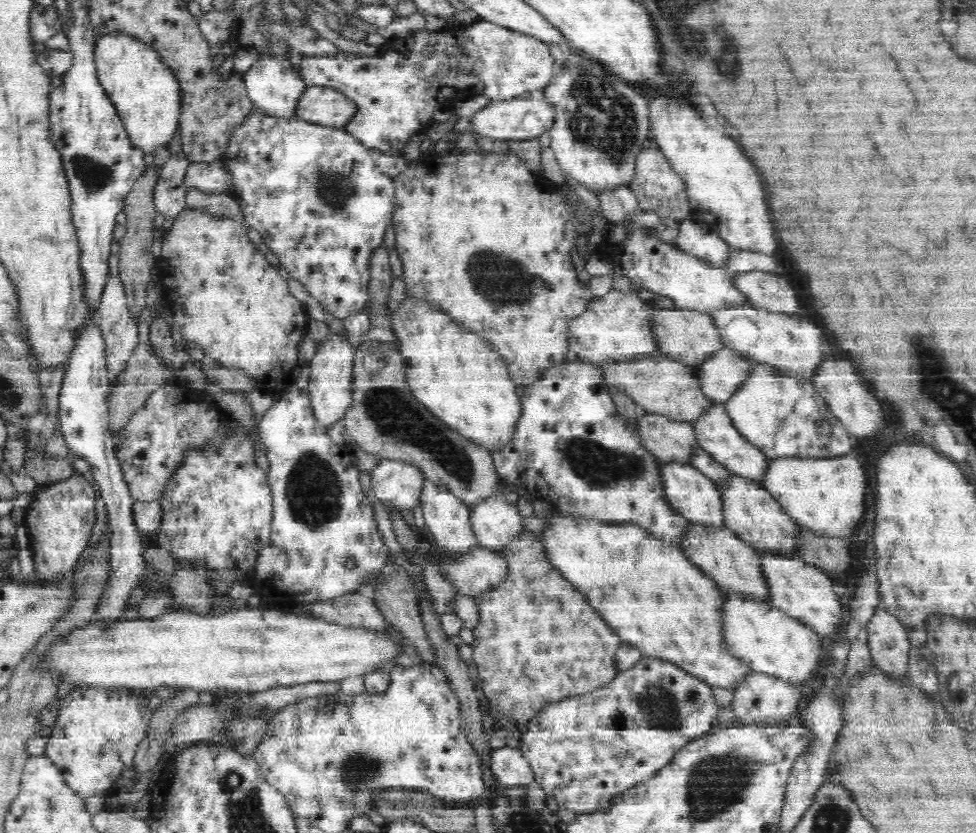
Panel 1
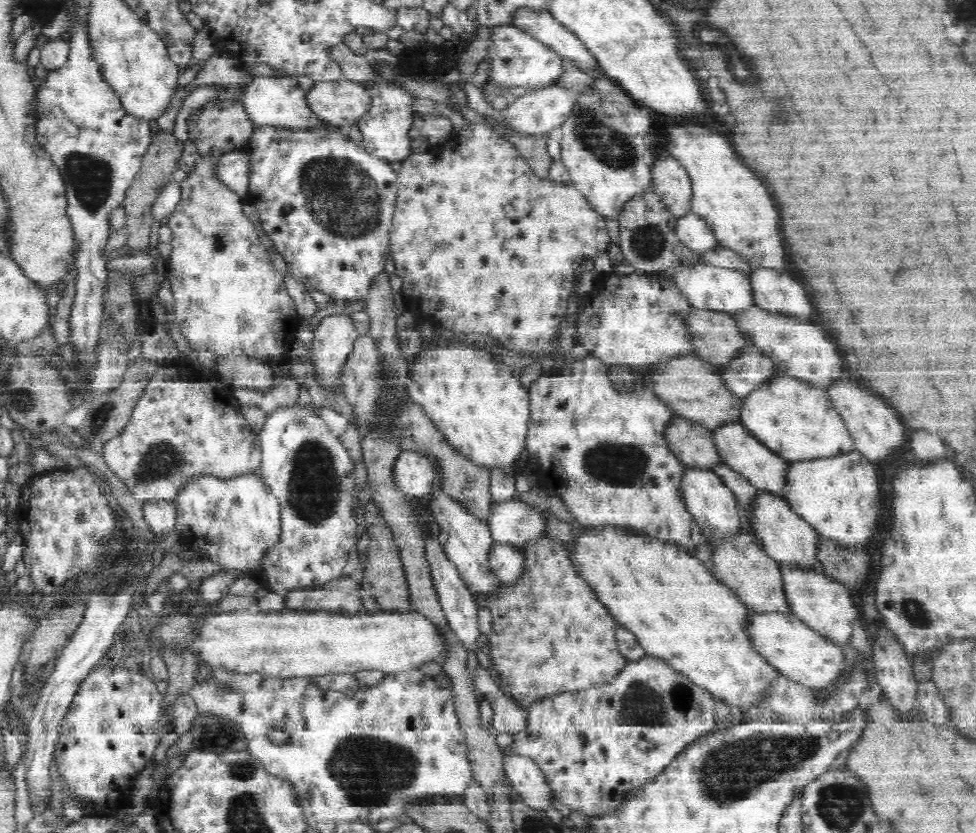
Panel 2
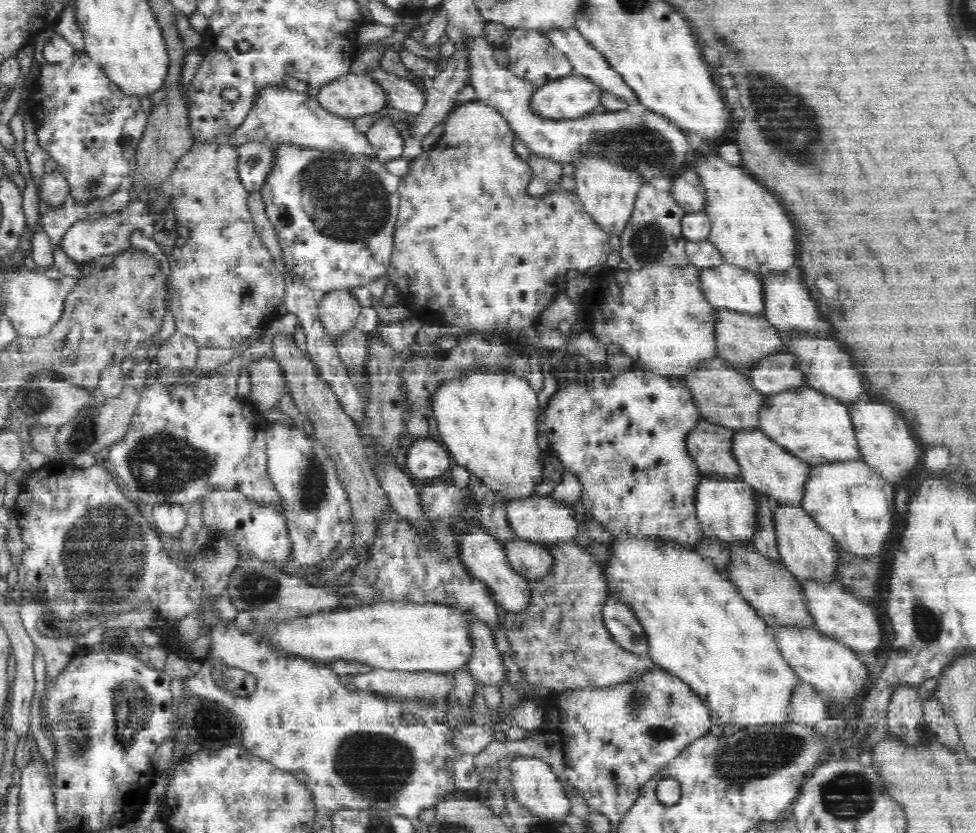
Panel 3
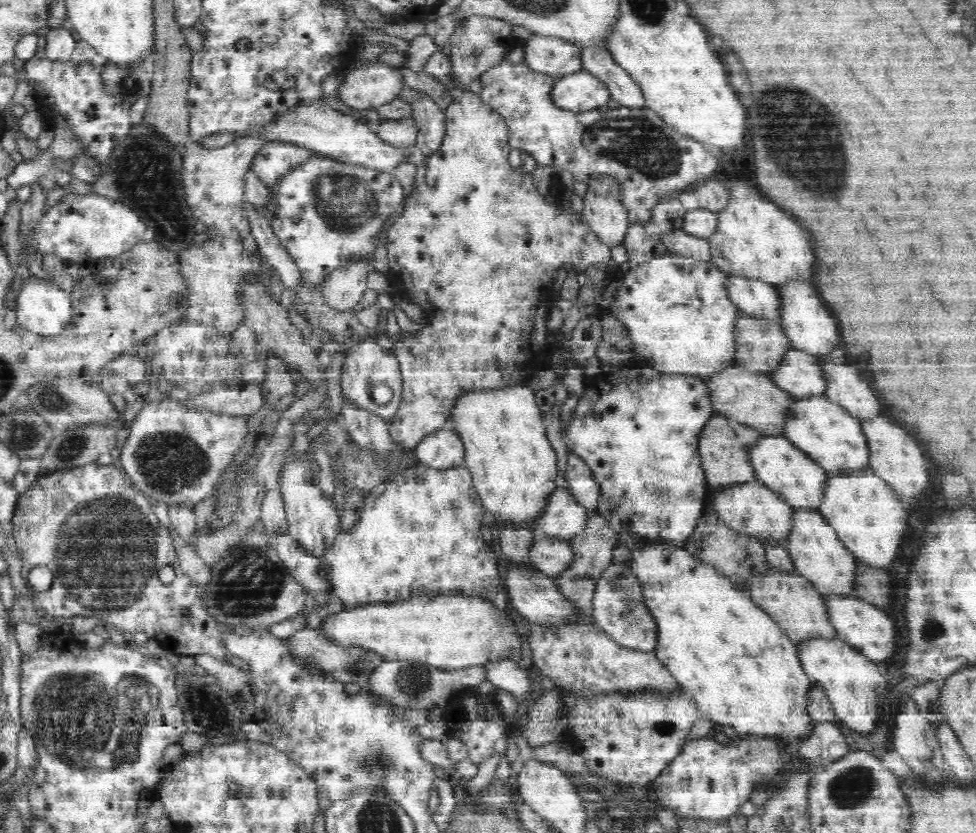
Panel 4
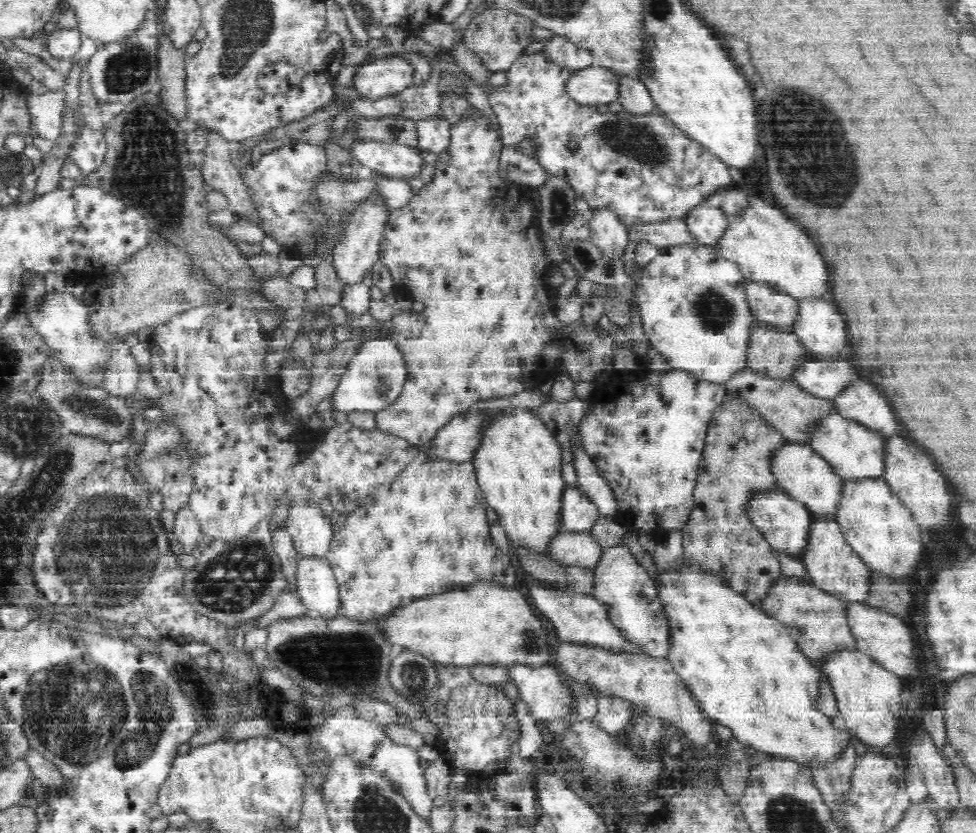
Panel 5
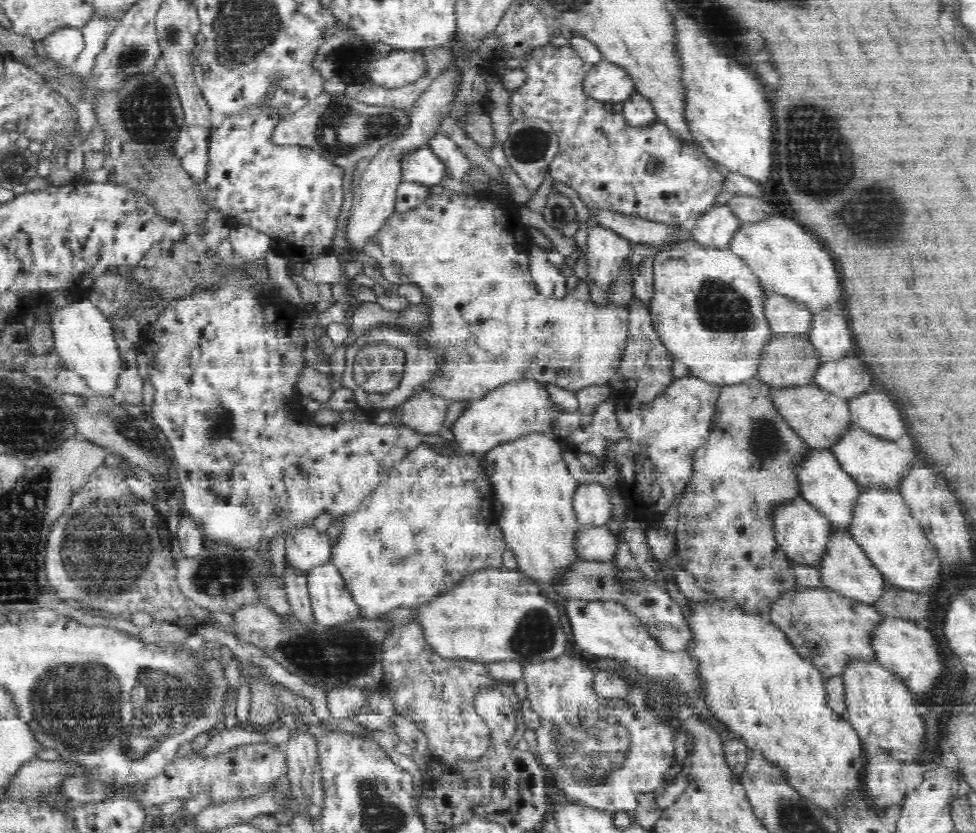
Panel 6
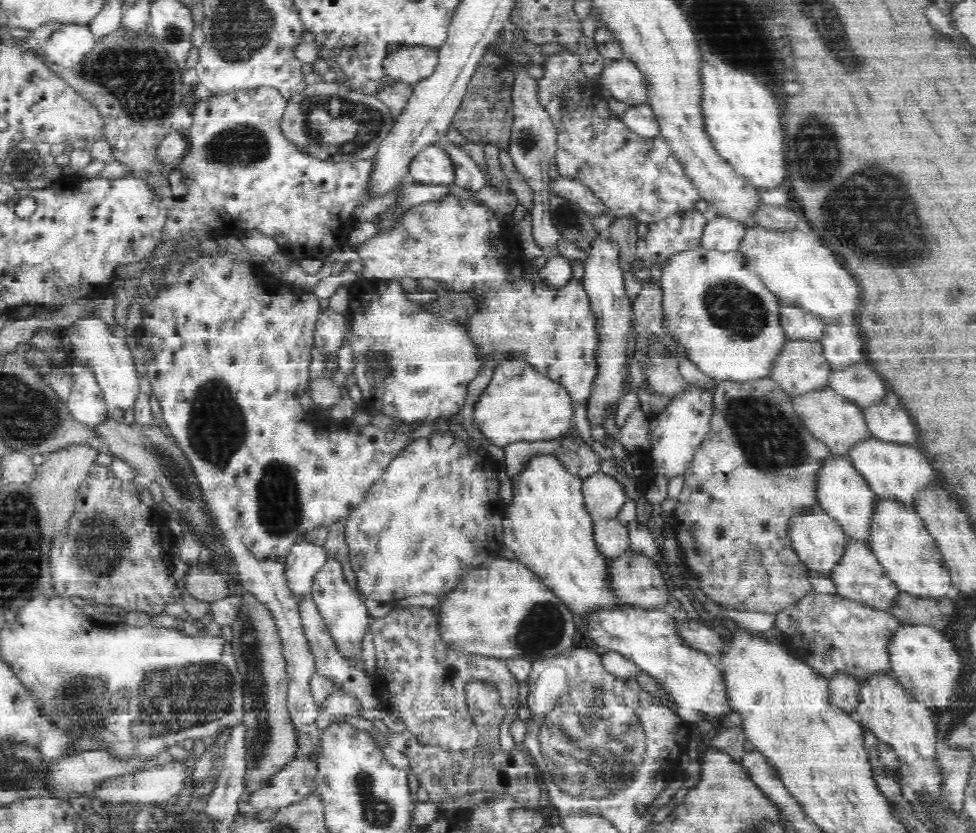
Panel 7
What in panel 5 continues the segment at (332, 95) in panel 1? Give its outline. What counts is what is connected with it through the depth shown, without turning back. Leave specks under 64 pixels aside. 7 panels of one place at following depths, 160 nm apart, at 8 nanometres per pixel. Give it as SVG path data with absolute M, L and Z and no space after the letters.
M390 55L361 65L353 78L362 98L376 99L413 88L415 68L402 55Z

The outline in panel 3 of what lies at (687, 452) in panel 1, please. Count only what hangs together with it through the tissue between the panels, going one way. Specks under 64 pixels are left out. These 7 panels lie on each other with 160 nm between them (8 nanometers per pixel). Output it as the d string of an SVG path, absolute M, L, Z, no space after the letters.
M703 421L690 432L687 443L690 456L698 461L703 477L737 478L741 474L740 464L734 457L733 442L739 430Z

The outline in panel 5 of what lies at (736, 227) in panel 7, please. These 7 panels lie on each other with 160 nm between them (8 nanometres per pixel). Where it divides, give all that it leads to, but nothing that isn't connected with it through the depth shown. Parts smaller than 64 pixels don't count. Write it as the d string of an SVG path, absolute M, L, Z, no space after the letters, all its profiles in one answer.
M704 203L686 216L685 221L694 244L717 245L729 227L731 216L725 214L720 206Z

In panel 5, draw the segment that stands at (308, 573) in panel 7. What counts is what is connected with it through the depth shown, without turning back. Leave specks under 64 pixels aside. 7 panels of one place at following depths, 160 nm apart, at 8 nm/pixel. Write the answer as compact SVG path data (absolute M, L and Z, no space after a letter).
M294 506L289 510L287 521L285 530L290 534L299 557L325 558L336 534L329 518L322 515L319 507Z

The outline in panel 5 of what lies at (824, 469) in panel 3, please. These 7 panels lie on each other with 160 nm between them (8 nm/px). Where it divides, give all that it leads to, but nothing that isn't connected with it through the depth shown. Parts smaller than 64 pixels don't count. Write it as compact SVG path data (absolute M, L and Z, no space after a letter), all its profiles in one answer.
M884 478L846 481L837 519L848 544L862 560L892 580L906 582L926 560L924 532L920 532L912 511L892 492Z

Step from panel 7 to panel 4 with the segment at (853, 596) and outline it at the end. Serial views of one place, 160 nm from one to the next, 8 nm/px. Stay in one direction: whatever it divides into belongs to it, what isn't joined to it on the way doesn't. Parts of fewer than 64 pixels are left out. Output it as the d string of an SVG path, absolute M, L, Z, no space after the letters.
M797 508L794 532L786 549L794 561L795 571L811 580L817 591L824 596L852 596L856 592L859 560L818 510Z

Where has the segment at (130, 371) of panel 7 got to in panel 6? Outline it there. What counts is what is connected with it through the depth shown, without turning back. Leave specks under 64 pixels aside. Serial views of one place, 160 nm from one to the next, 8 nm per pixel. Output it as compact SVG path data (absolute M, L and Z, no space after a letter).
M83 299L67 307L53 310L49 321L53 323L54 350L62 357L67 368L77 372L94 390L94 397L117 400L121 391L121 374L125 368L120 344L117 343L112 323L94 303Z

